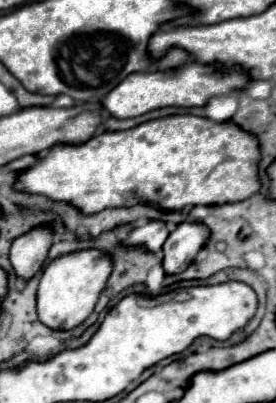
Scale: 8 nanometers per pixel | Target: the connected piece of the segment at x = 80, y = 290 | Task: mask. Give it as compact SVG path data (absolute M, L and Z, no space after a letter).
M99 249L73 251L53 259L41 277L37 291L37 313L39 319L51 329L73 329L81 325L93 311L99 293L105 289L105 283L113 271L111 255Z

